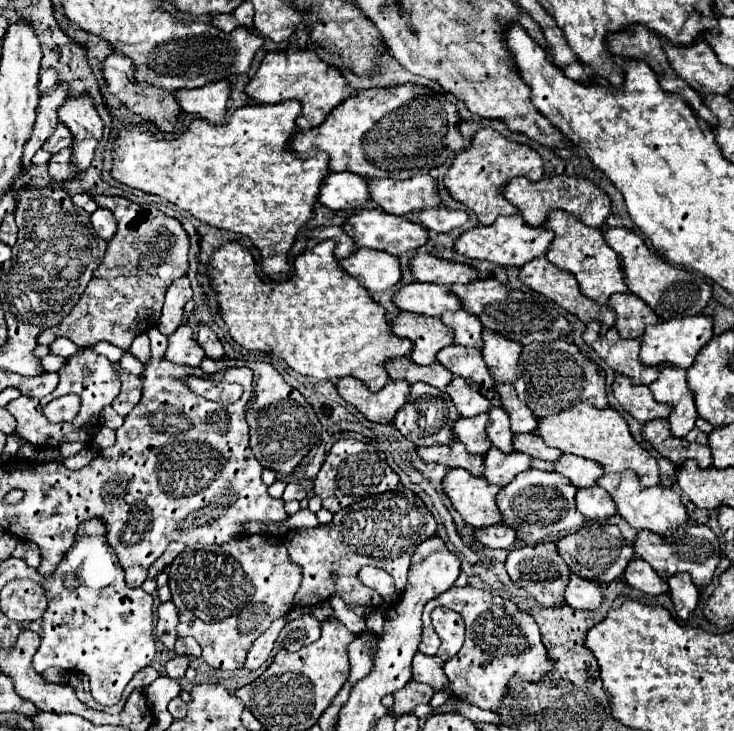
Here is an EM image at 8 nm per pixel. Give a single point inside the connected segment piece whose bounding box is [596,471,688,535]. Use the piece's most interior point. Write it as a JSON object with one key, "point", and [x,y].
{"point":[659,509]}

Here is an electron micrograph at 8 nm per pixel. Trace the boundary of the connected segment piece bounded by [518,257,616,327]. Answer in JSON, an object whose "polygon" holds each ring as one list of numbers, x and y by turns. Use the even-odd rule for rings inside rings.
{"polygon":[[536,257,534,261,522,265,518,277,520,277,520,281,522,281,526,287,530,287,532,291,544,295,544,297,550,299,550,301,556,301,562,309,566,309,568,313,576,315,580,321,584,321,584,323,598,321,602,327,612,327,612,325,614,325,616,313,614,313,612,309,606,309,606,307,596,305,594,301,588,301,586,297,580,297,580,289,578,289,576,277,572,277,568,271,560,271,560,269,556,269,554,265,550,265,550,261,546,261,546,257]]}

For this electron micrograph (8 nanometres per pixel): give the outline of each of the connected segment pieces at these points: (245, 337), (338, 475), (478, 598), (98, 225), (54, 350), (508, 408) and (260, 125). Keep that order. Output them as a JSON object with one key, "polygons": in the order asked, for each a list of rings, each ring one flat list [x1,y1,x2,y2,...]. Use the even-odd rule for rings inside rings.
{"polygons":[[[324,241,312,249,306,249,294,259,292,277,284,283,270,285,256,277,254,259,244,245,226,243,210,255,210,285,214,287,220,315,228,325,230,337,244,349,274,353,282,357,296,373,302,375,310,375,316,379,334,379,350,375,368,385,368,389,380,391,380,387,384,387,390,379,384,371,384,363,388,359,408,355,412,349,412,341,388,333,390,323,386,321,386,311,372,301,368,291,364,291,356,279,352,279,340,269,334,257,334,247,336,245,332,241]],[[340,439,332,445,322,469,314,479,314,493,322,499,324,509,328,509,330,513,338,513,358,499,394,491,398,487,398,481,400,477,390,469,384,453,380,453,374,445,360,443,356,439]],[[452,587,424,607,424,631,420,641,420,653,438,653,440,639,430,623,430,613,436,607,450,607,464,619,466,625,466,641,462,645,462,651,458,651,458,655,444,663,444,673,452,685,454,697,464,699,480,709,494,711,500,707,512,675,520,675,524,679,542,679,542,675,552,669,552,661,546,653,546,647,542,645,536,621,528,613,518,611,514,603,494,595,492,591,474,587]],[[98,209,90,215,92,219,92,227,96,229,98,237,104,241,110,241,116,235,116,219,112,217,112,213,108,209]],[[56,339,52,345,50,345,50,353,52,355,60,355,60,357,70,357,70,353,76,353,78,351,78,345,74,345,70,339]],[[498,383,494,391,500,395,502,409,510,415,512,433,536,433,538,419,532,415,532,411,516,397,516,391,510,383]],[[284,101,284,103,276,103,276,105,264,105,264,103,252,103,252,105,246,105,246,107,240,107,234,111,234,115,224,123,224,125,212,125,204,119,194,119,188,129,176,137,176,139,158,139,158,137,152,137,152,133,140,133,138,127,122,127,118,131,118,137,114,141,114,149,112,149,112,171,110,175,122,183,122,185,128,185,132,189,140,189,144,193,152,193,152,195,158,195,162,199,166,199,168,203,174,203,178,205,180,209,188,211,190,215,194,215,196,219,200,219,202,223,208,223,212,227,218,227,218,229,226,229,226,231,234,231,234,233,242,233,246,237,250,237,250,241,254,243,254,247,260,251,260,259,262,259,262,271,270,277,270,279,278,279,280,281,286,280,291,271,291,266,288,260,288,253,296,240,298,231,307,223,312,216,312,205,318,197,318,189,322,185,322,179,324,175,328,173,328,157,326,155,318,155,318,157,312,157,312,159,296,159,292,157,290,153,286,153,286,145,288,141,292,139,294,131,296,131,296,117,300,113,300,103,298,101]]]}

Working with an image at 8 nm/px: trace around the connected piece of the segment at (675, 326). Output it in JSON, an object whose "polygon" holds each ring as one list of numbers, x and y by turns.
{"polygon":[[694,315,694,317,684,317,684,319,670,319,670,321,662,321,656,323,652,327,648,327,644,331,644,335,640,337,642,341,642,349,640,349,640,361,642,365,648,367,656,367,662,363,670,363,682,369,688,369,698,351,712,339,712,317,706,315]]}

